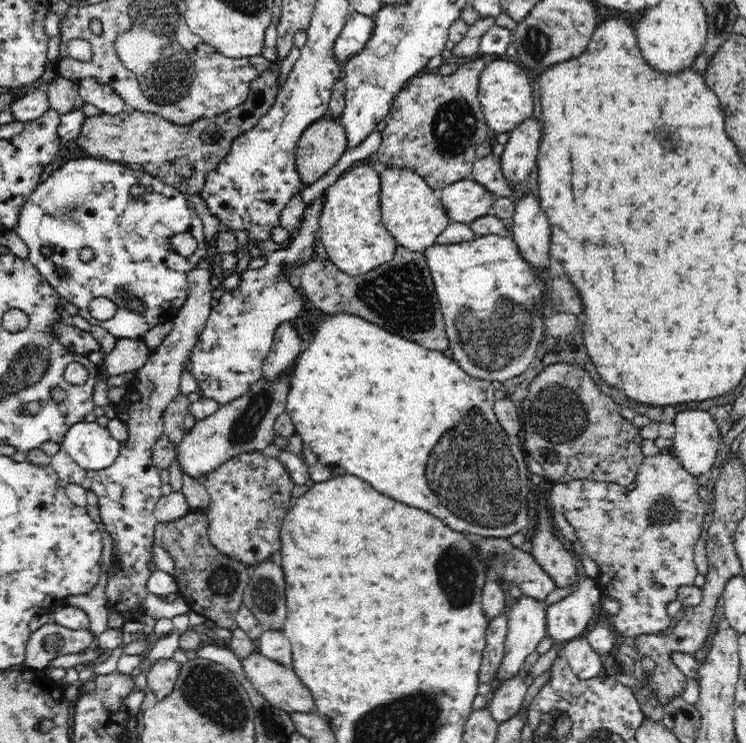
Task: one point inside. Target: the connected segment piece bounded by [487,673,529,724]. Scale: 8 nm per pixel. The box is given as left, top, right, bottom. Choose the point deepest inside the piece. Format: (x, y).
(506, 700)

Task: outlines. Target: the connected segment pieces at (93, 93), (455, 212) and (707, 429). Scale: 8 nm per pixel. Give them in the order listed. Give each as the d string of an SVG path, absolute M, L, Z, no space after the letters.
M85 79L79 84L79 100L94 105L101 113L114 115L126 111L128 107L116 92L106 85Z
M472 178L449 184L438 190L437 195L447 216L458 223L469 223L491 213L496 196Z
M689 409L674 420L674 456L693 475L710 474L718 454L719 428L711 412Z

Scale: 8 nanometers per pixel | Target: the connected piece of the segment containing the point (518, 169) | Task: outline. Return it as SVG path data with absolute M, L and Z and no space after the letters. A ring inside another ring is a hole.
M528 118L510 133L510 138L498 149L503 179L511 188L520 186L537 166L542 134L540 118Z

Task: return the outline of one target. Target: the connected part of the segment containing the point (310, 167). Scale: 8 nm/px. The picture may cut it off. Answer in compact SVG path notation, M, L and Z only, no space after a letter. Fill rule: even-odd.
M330 114L304 130L296 148L296 169L304 185L322 178L344 154L349 137L344 125Z

